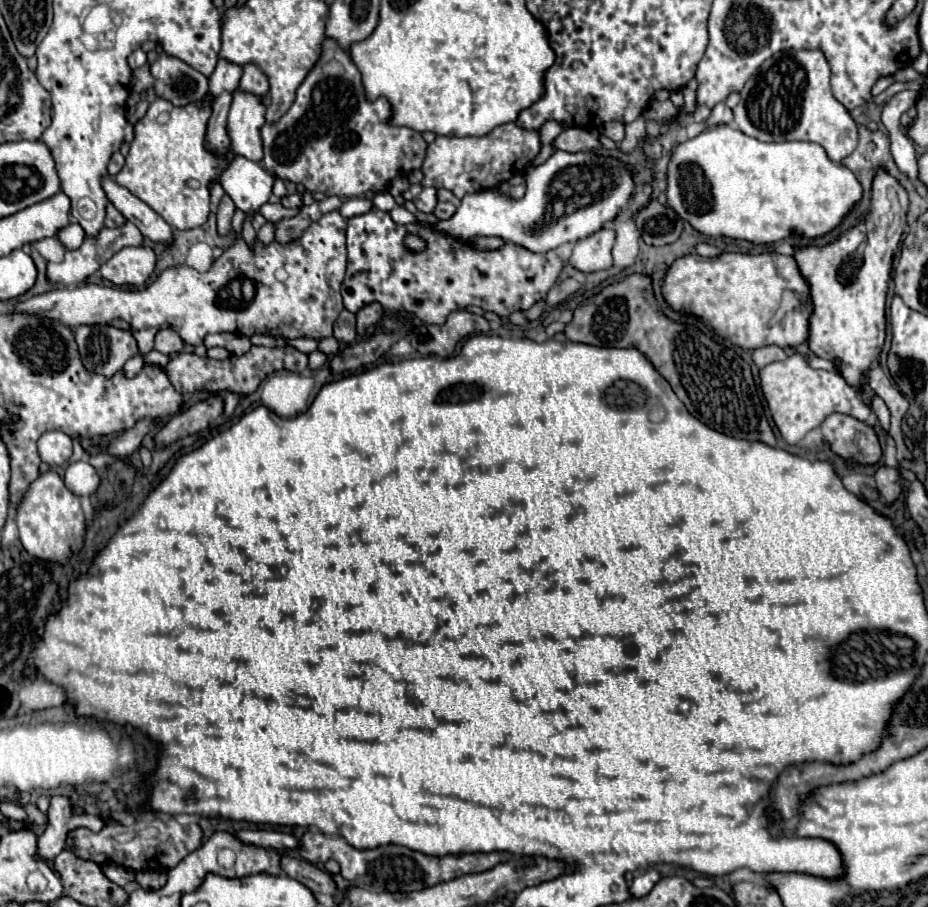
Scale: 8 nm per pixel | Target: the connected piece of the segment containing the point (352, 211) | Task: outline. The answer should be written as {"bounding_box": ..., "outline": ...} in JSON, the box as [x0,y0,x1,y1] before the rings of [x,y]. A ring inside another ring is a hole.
{"bounding_box":[340,198,372,220],"outline":[[[350,198],[350,200],[344,200],[342,208],[340,208],[340,214],[348,220],[352,216],[360,216],[364,212],[368,212],[372,208],[372,202],[366,200],[366,198]]]}

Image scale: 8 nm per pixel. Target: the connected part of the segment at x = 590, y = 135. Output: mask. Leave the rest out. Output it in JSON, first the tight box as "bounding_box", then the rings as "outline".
{"bounding_box":[554,128,600,152],"outline":[[[564,128],[558,138],[554,140],[554,146],[558,150],[566,152],[584,152],[584,150],[598,150],[600,144],[598,130],[584,130],[584,128]]]}

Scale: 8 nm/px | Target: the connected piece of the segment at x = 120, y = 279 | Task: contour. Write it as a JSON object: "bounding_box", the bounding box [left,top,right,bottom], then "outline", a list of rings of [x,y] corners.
{"bounding_box":[102,246,156,286],"outline":[[[148,246],[122,248],[102,268],[102,278],[116,286],[142,286],[156,266],[156,254]]]}

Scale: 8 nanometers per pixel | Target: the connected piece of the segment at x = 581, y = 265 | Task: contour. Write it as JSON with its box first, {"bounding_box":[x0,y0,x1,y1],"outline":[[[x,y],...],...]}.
{"bounding_box":[570,228,614,272],"outline":[[[600,228],[584,240],[578,240],[574,252],[570,256],[570,264],[580,272],[598,272],[612,266],[612,246],[614,246],[614,230]]]}

